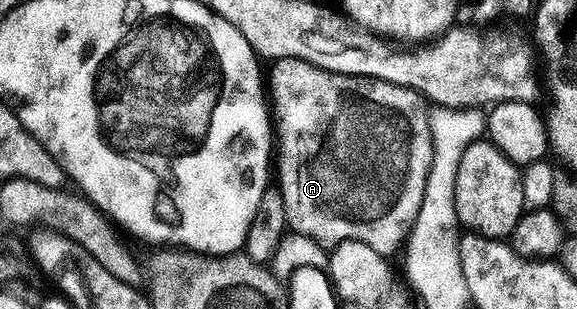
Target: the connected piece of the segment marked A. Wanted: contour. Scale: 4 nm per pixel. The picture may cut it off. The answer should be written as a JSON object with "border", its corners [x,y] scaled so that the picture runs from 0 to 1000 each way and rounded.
{"border":[[[610,246],[605,265],[596,272],[594,288],[605,301],[605,320],[593,324],[594,356],[589,372],[584,366],[582,333],[577,320],[572,330],[556,324],[556,346],[542,346],[549,372],[542,385],[563,385],[565,408],[577,411],[577,424],[563,424],[570,450],[515,450],[515,437],[494,437],[494,453],[484,466],[484,485],[478,492],[477,528],[484,534],[480,566],[487,576],[484,615],[490,663],[494,667],[494,715],[503,751],[529,761],[536,773],[548,773],[558,793],[582,793],[598,780],[626,780],[640,793],[650,819],[666,832],[679,832],[697,803],[698,783],[712,738],[719,702],[726,689],[726,663],[733,650],[733,612],[740,599],[740,560],[747,547],[747,508],[750,505],[750,472],[747,469],[747,405],[744,401],[745,350],[738,324],[730,317],[723,294],[705,288],[698,275],[685,275],[678,262],[662,256],[636,256],[624,246]]]}

